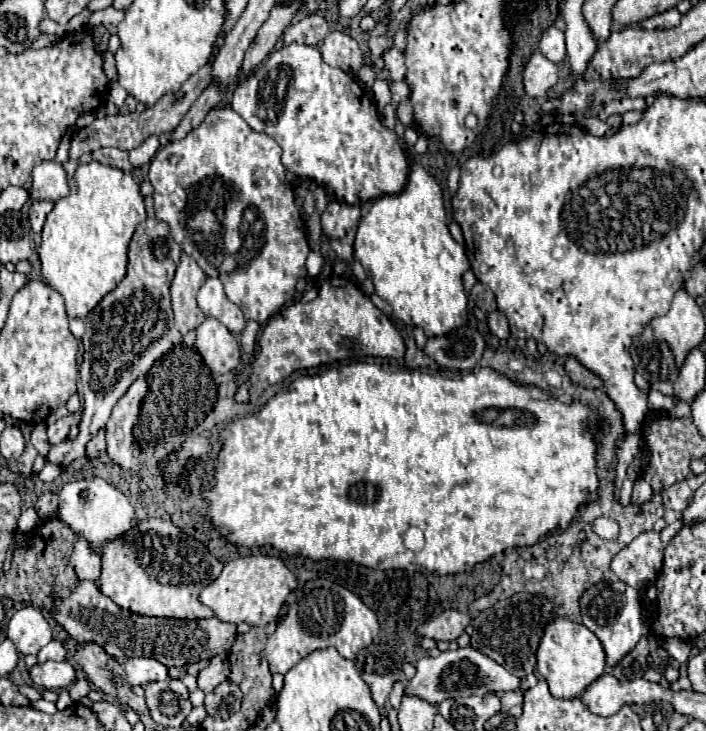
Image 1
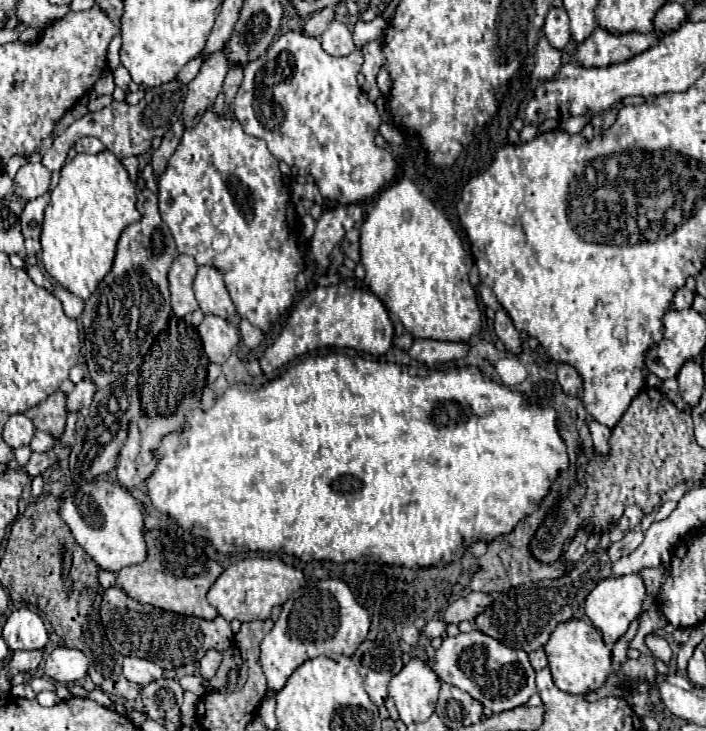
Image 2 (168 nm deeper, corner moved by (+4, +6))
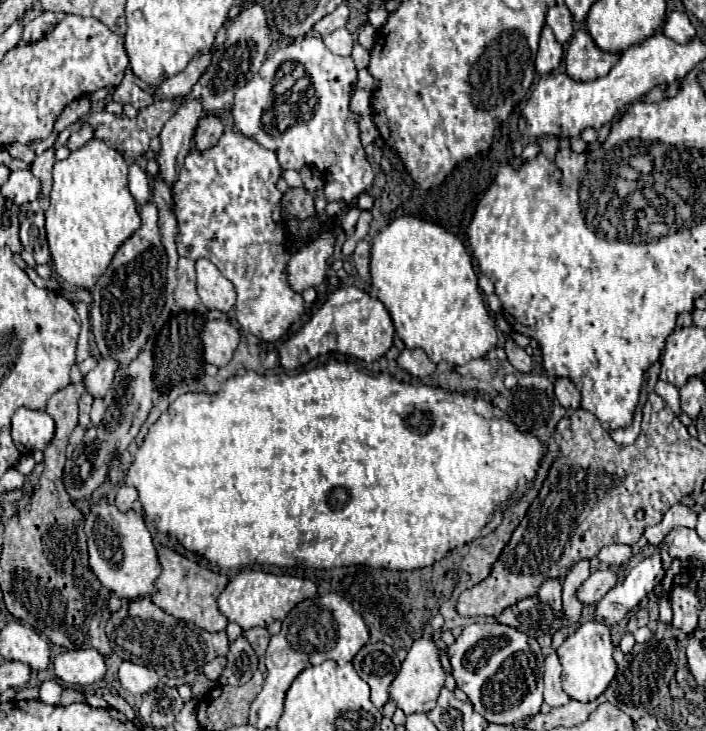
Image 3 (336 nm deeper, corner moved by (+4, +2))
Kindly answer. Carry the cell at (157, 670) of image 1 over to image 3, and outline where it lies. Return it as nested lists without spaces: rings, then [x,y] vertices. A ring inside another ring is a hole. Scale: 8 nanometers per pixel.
[[[123,662],[119,666],[119,682],[131,694],[147,694],[155,690],[155,686],[159,684],[159,676],[155,674],[155,670],[149,670],[145,666]]]

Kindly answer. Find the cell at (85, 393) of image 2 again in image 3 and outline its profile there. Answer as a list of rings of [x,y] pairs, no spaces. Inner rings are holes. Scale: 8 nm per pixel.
[[[101,358],[99,364],[95,366],[95,370],[91,370],[85,376],[85,392],[91,394],[93,398],[103,398],[111,386],[111,382],[113,382],[117,368],[119,368],[119,364],[115,360]]]

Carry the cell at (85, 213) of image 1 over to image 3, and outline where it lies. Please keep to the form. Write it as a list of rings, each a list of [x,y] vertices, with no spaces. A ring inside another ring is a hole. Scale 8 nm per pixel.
[[[95,138],[87,146],[71,152],[67,160],[55,162],[51,206],[45,210],[45,220],[47,220],[45,230],[47,230],[47,242],[49,242],[55,274],[69,286],[91,292],[95,282],[105,274],[117,248],[141,226],[137,202],[133,200],[127,188],[127,168],[129,164],[123,158],[123,154],[113,150],[107,142]]]

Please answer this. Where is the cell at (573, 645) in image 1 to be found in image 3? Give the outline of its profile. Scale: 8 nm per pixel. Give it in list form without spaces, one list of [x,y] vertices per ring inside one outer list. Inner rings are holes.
[[[597,620],[583,622],[573,634],[569,634],[565,642],[557,648],[557,656],[563,666],[563,690],[569,694],[569,698],[579,702],[591,702],[597,696],[601,696],[617,672],[609,628]]]

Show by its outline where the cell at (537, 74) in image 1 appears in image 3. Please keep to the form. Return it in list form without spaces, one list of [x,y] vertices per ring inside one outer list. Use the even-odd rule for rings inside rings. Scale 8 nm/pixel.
[[[545,26],[541,32],[539,52],[535,58],[535,70],[539,74],[551,74],[561,64],[561,58],[563,58],[563,46],[559,46],[559,42],[555,42],[551,28]]]

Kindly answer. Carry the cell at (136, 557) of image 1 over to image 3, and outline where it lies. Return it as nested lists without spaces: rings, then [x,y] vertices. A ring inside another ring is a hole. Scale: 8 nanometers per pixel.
[[[165,546],[157,550],[159,564],[161,564],[161,576],[155,580],[157,592],[151,596],[151,602],[157,604],[167,614],[197,624],[199,628],[207,632],[221,632],[227,626],[227,618],[217,610],[217,596],[227,586],[229,578],[225,574],[217,574]]]

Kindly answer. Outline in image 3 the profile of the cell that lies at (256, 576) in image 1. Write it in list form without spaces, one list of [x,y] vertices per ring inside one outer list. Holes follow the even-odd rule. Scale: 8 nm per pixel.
[[[241,570],[229,580],[225,590],[219,594],[217,606],[227,620],[237,622],[243,630],[249,630],[255,626],[265,628],[275,620],[283,620],[297,602],[301,602],[303,598],[313,598],[315,594],[317,586],[307,578],[277,576],[263,570]]]

